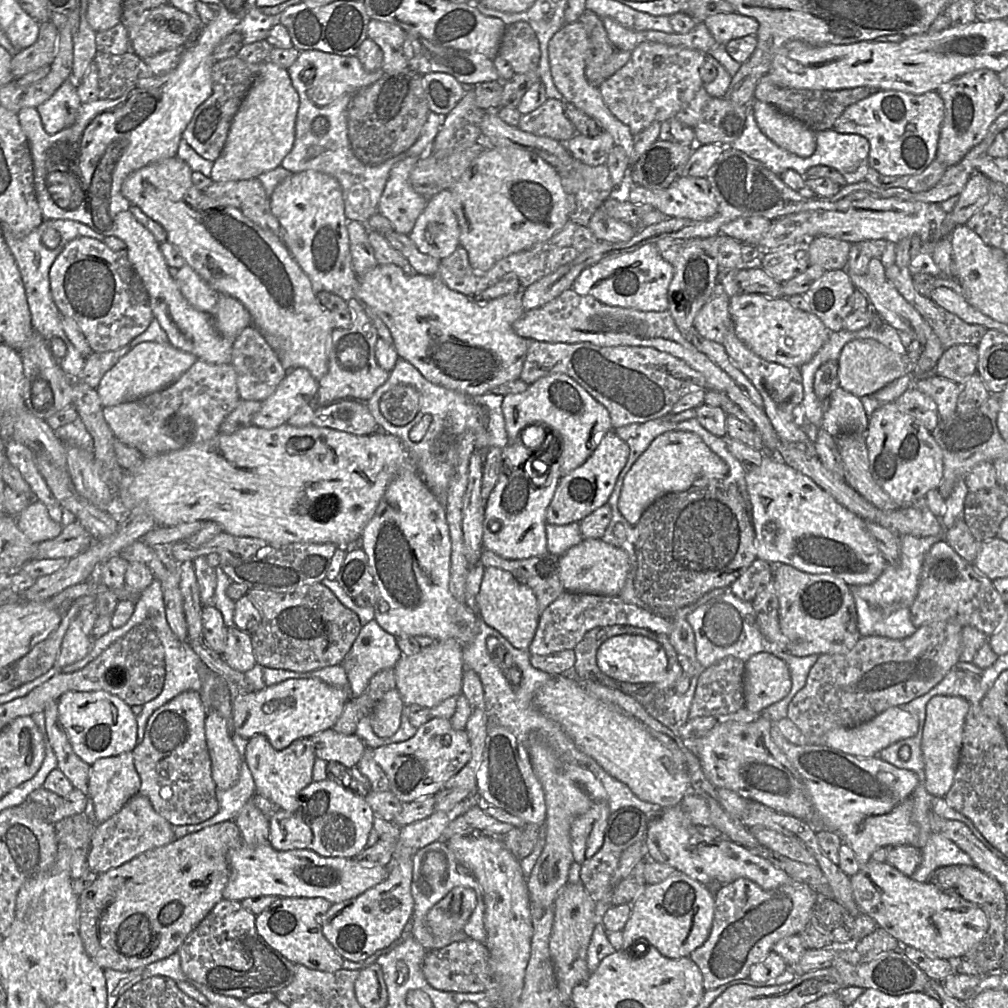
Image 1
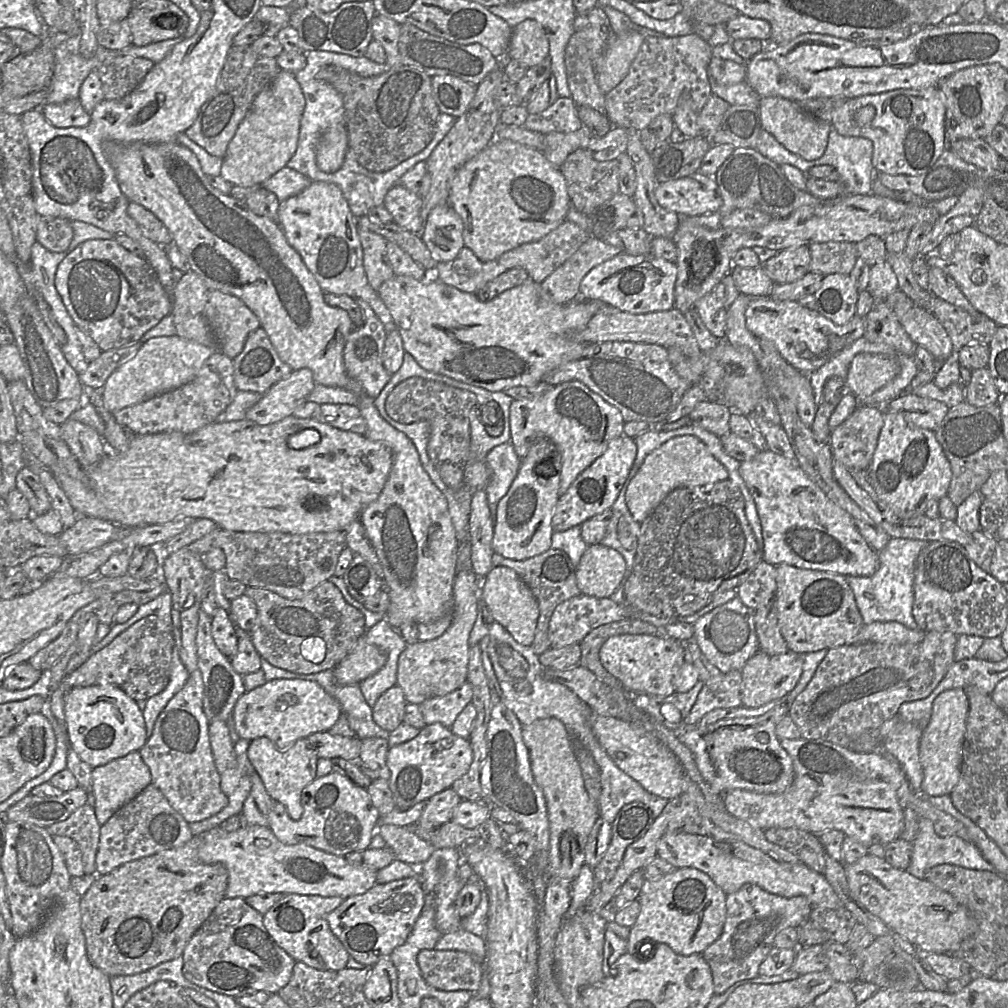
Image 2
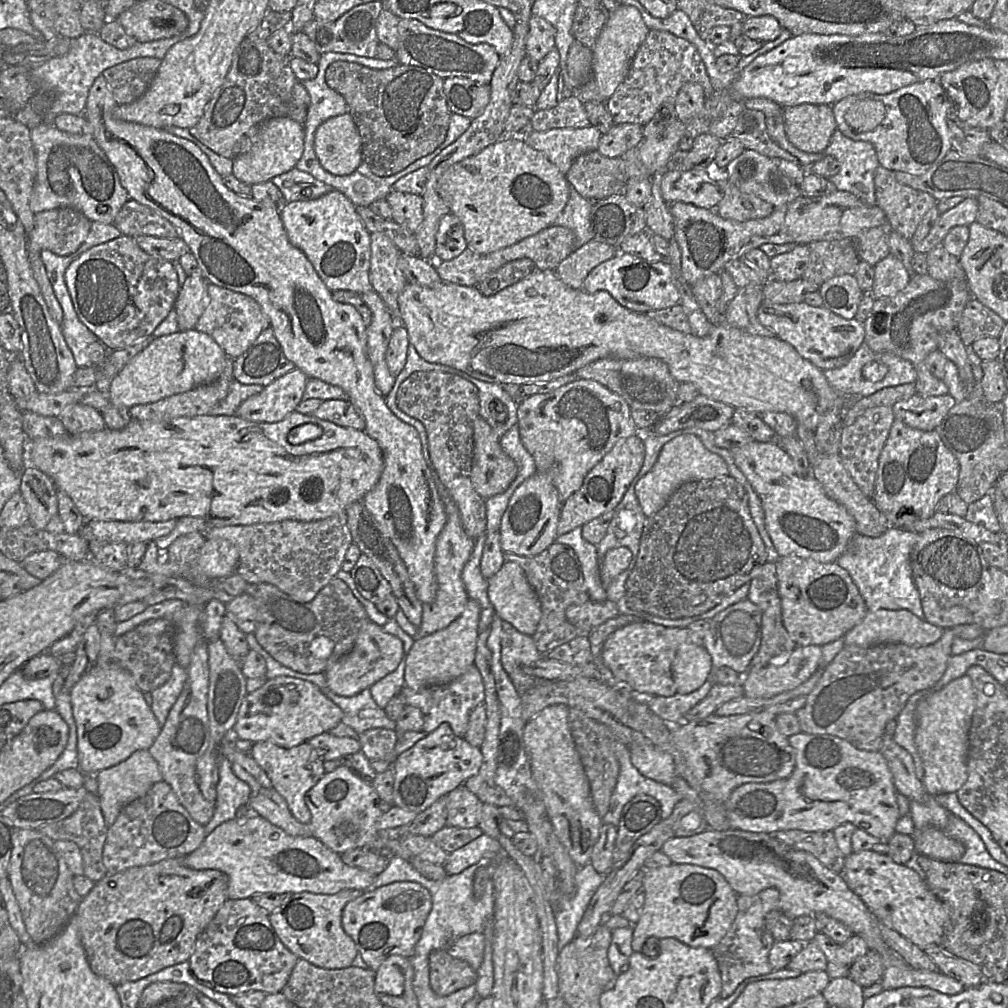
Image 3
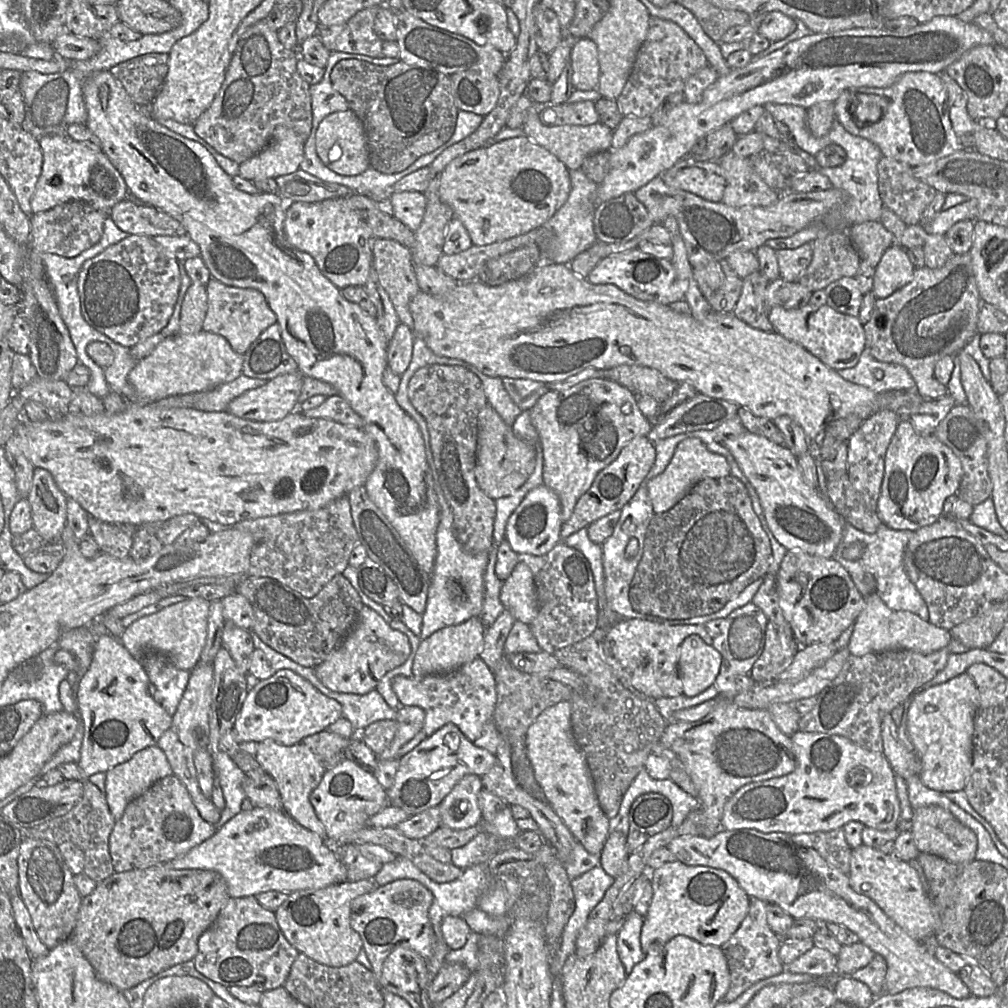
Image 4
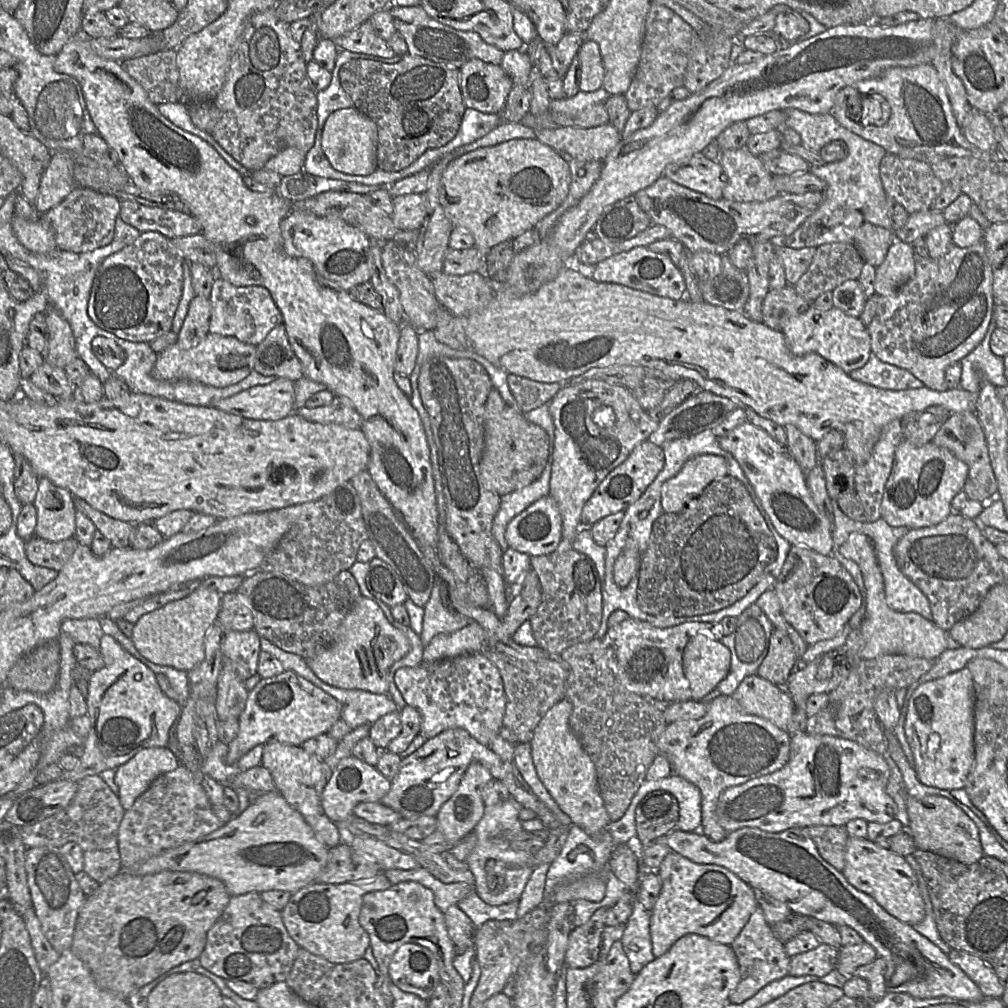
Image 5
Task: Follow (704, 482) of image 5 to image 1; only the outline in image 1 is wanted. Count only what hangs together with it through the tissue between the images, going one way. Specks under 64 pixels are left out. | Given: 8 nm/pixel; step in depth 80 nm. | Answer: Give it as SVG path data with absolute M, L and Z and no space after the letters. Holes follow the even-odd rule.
M667 431L657 436L624 478L618 507L628 523L635 525L643 512L661 496L689 489L700 478L728 475L727 464L695 433Z

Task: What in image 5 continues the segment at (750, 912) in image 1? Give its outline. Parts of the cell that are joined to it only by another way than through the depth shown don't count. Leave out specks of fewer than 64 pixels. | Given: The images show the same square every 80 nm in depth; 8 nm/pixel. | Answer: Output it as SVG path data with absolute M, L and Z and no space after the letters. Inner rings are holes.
M757 906L739 935L730 944L740 970L740 981L728 998L729 1003L740 1004L754 996L772 981L789 974L791 957L787 955L784 943L772 932L762 909Z

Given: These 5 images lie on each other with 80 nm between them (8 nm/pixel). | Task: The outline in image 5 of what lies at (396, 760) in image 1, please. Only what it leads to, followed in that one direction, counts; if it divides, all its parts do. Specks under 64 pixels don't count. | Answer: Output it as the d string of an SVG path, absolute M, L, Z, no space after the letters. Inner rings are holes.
M444 730L401 760L389 791L380 802L396 810L403 818L436 817L443 804L455 793L466 769L474 761L480 762L494 779L499 780L504 779L514 766L513 762L505 762L488 746L475 740L466 730Z

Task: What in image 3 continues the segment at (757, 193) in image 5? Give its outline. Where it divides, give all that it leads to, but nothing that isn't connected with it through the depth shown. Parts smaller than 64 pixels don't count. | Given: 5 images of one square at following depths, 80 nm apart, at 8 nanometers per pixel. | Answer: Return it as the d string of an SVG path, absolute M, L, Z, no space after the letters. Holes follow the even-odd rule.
M723 179L723 198L714 209L724 219L744 222L769 216L774 206L752 195L741 192L738 187Z

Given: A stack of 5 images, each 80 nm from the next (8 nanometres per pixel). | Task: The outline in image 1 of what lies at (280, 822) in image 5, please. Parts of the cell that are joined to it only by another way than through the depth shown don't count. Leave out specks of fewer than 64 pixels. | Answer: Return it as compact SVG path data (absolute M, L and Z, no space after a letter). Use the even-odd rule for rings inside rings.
M241 843L228 853L229 881L223 899L242 901L254 896L324 898L338 904L356 898L383 882L389 868L366 866L353 858L323 857L308 849L277 851L270 844L249 846Z

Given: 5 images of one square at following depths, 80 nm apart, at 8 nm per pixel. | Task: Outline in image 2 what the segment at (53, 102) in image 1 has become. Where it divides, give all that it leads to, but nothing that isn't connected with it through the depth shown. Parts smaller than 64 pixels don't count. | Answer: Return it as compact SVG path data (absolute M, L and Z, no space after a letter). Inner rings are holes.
M78 99L43 105L40 109L50 124L57 128L82 128L90 122L90 114Z

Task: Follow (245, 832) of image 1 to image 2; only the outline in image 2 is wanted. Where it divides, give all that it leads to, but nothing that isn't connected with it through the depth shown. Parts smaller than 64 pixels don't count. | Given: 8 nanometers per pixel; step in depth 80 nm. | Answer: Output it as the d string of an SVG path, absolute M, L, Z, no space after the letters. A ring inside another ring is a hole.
M256 772L253 773L251 782L250 794L244 802L241 816L245 824L269 827L269 813L273 800Z

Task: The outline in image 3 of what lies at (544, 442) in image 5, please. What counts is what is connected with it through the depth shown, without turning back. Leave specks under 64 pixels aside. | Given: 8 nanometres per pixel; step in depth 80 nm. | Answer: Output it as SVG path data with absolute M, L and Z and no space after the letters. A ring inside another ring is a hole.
M477 417L471 481L484 499L506 491L518 473L516 463L501 447L500 438L484 418Z

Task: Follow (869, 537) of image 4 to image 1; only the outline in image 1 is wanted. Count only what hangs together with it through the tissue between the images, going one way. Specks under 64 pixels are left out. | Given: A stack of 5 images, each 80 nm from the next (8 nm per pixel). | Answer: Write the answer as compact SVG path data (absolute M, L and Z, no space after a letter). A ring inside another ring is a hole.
M899 536L900 555L897 562L888 564L871 584L850 586L858 614L858 631L862 637L904 639L916 631L917 628L911 620L911 605L918 592L925 555L931 546L941 539L942 536Z

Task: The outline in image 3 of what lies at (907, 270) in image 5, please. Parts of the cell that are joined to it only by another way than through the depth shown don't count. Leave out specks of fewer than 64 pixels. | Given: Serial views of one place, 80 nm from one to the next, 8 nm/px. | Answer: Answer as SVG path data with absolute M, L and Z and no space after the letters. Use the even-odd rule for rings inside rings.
M889 253L874 266L871 290L875 300L895 295L907 286L910 278L911 275L903 263Z

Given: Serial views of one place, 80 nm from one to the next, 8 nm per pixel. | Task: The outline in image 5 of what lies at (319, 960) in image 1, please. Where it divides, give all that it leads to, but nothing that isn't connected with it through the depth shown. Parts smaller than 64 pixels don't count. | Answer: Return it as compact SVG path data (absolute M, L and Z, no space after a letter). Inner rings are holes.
M381 872L372 878L340 884L315 882L291 895L281 911L283 923L300 948L332 963L349 963L363 958L370 946L369 934L359 923L365 894L386 890L392 883Z

